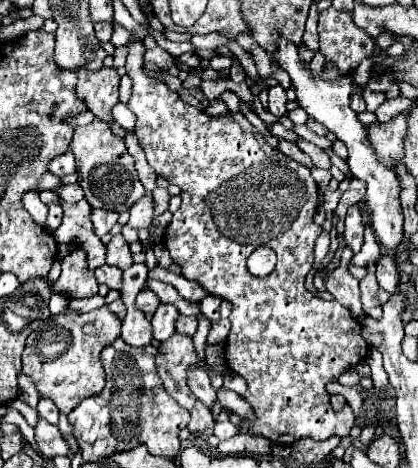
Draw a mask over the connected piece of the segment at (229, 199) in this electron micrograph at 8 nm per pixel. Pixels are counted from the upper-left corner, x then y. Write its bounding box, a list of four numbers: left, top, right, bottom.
[125,37,369,445]

